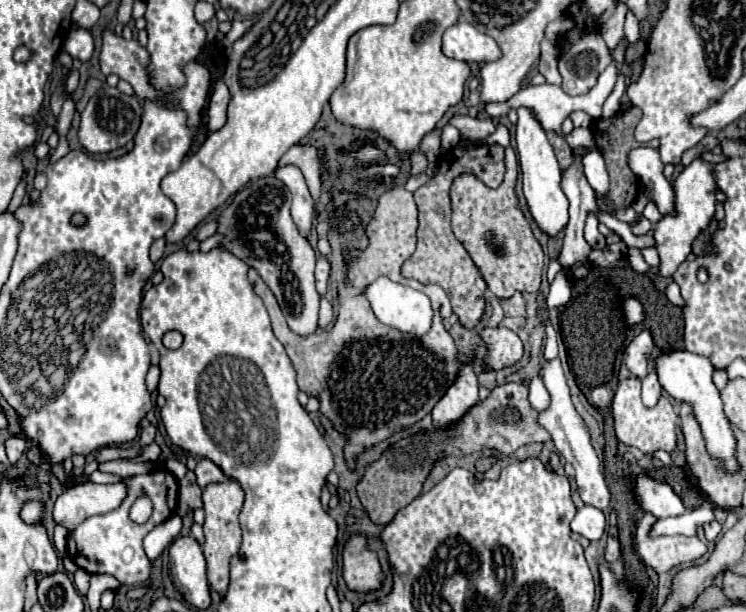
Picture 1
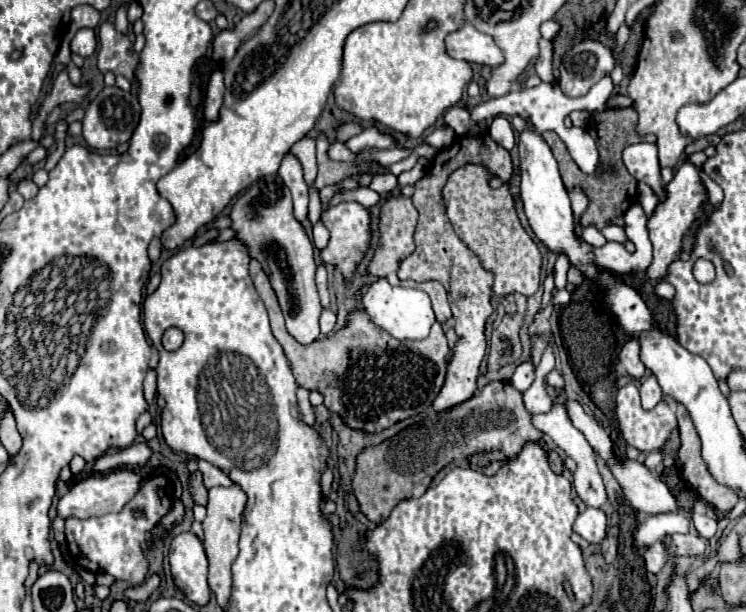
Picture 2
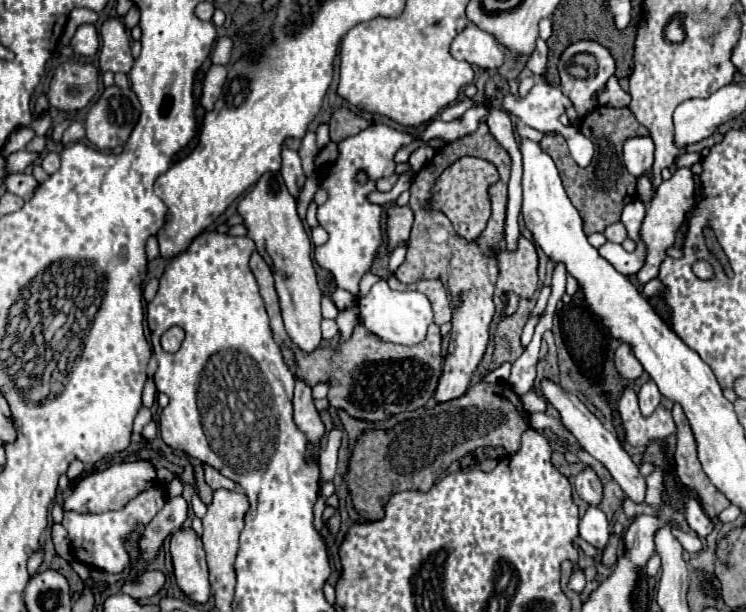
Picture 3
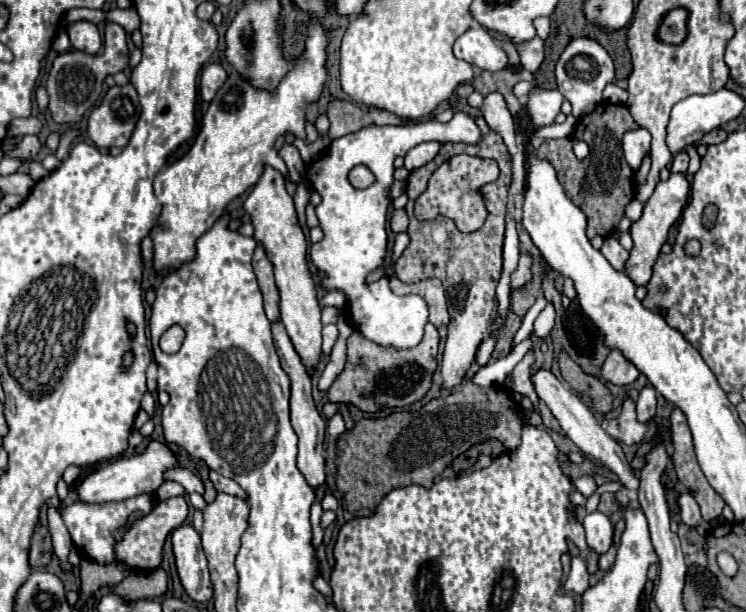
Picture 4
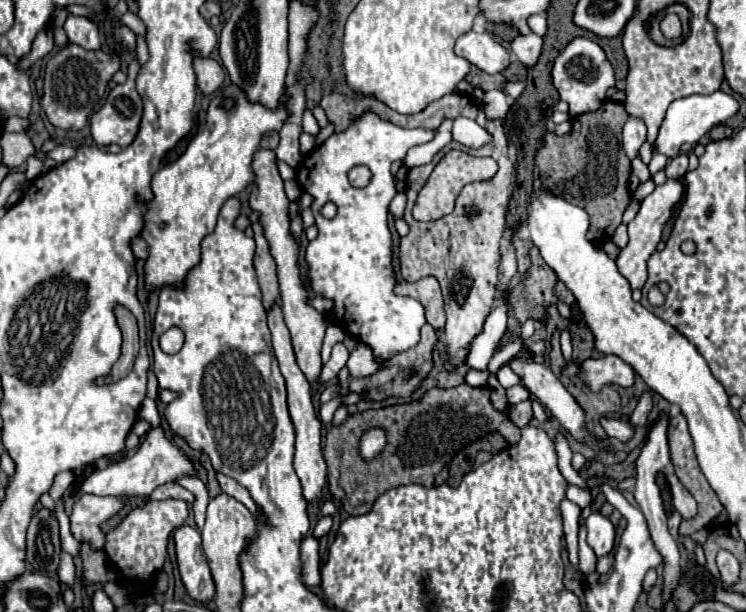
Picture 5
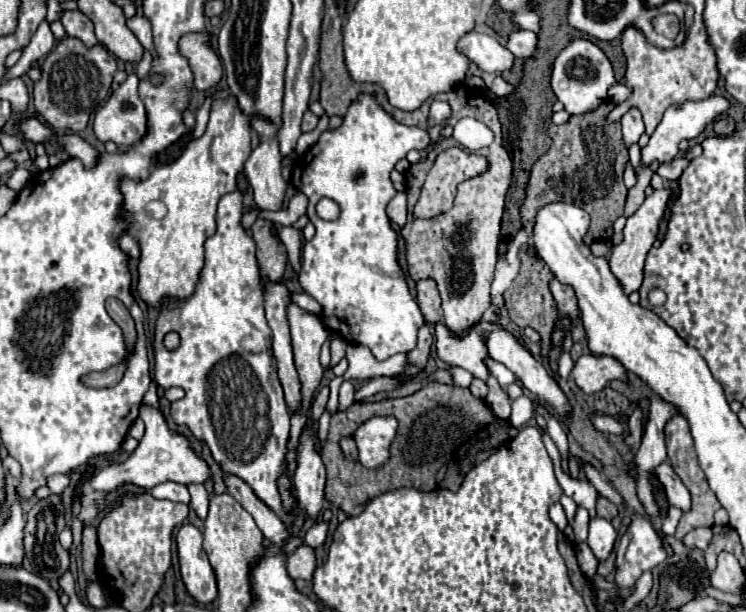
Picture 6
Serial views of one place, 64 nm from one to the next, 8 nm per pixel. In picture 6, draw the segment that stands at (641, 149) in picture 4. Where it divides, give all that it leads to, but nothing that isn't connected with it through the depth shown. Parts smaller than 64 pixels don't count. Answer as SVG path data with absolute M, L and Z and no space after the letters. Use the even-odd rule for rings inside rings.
M630 108L622 120L622 132L624 132L624 142L626 146L630 146L632 142L638 142L640 134L644 132L644 122L642 122L642 116L640 116L640 110L638 108Z

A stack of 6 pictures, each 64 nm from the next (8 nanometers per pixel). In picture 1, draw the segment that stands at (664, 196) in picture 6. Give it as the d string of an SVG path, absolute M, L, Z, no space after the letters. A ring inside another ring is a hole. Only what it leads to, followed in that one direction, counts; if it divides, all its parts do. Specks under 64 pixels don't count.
M694 160L690 166L684 166L682 172L676 176L674 180L674 214L672 216L662 216L656 224L654 224L654 240L656 240L656 250L660 256L660 264L656 268L656 276L668 278L676 272L676 268L686 260L686 256L690 254L690 246L694 242L694 238L708 228L710 218L716 212L716 200L724 202L724 194L718 192L716 182L712 178L712 164L710 162L702 162L702 160Z

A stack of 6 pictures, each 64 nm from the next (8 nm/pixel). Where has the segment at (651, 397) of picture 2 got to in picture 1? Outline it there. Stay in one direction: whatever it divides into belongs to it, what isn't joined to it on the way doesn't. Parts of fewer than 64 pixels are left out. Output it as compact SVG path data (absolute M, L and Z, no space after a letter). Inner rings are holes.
M652 370L644 380L642 380L642 402L646 406L654 406L662 396L662 386L656 378L656 372Z

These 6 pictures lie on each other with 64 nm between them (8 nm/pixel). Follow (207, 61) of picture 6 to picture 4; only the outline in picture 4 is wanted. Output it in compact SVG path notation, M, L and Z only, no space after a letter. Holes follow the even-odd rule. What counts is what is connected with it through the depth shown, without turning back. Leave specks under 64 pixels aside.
M206 64L200 74L200 98L204 102L210 102L216 94L216 90L224 84L226 80L226 70L220 64Z

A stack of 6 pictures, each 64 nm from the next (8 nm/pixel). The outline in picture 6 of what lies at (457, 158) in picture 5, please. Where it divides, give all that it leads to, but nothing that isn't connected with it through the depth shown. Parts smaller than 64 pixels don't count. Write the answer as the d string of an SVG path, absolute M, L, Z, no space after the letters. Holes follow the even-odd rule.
M460 148L440 152L428 172L414 214L420 218L432 218L450 210L456 194L456 184L484 172L486 168L488 162L482 156L464 152Z

